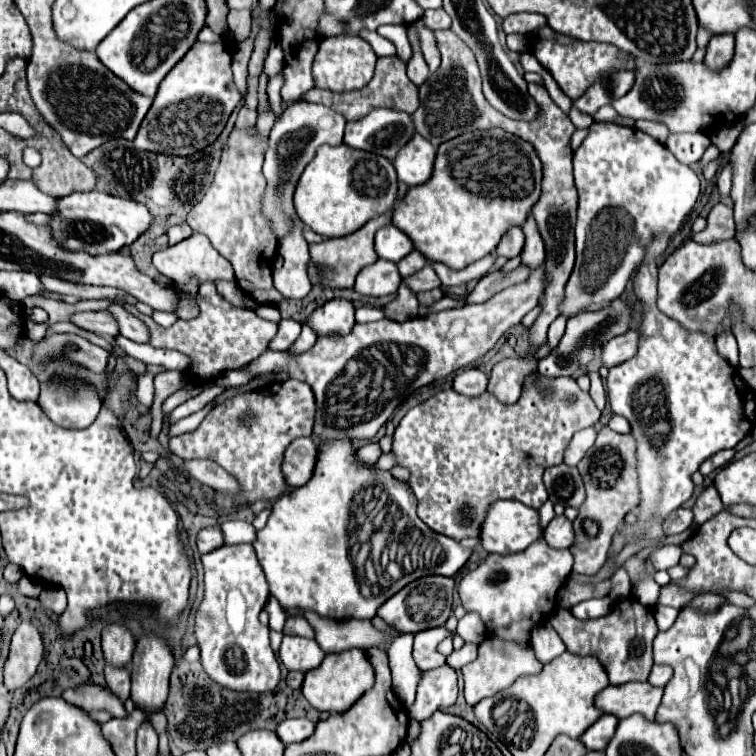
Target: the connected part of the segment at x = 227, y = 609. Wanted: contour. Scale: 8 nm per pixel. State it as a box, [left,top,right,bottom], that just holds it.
[194,545,280,691]

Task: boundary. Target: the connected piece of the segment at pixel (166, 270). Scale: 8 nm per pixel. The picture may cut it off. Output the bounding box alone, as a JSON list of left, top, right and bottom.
[154,233,234,283]

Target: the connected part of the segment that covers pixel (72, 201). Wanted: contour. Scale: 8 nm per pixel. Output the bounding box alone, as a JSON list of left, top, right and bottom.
[48,191,152,255]

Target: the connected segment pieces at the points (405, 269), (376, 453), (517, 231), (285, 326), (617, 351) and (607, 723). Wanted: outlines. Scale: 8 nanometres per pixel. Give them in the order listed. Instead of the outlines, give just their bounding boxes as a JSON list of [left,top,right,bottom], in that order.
[[398,249,428,277],[358,443,380,465],[496,227,524,259],[270,319,300,351],[602,331,640,367],[580,715,618,751]]

